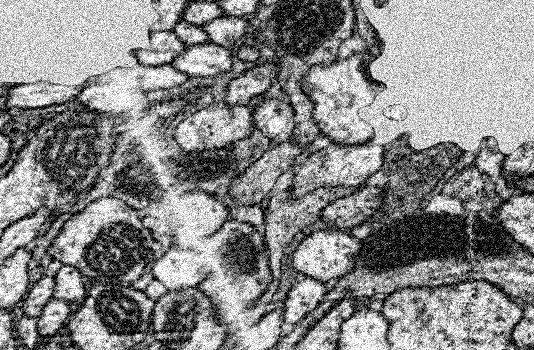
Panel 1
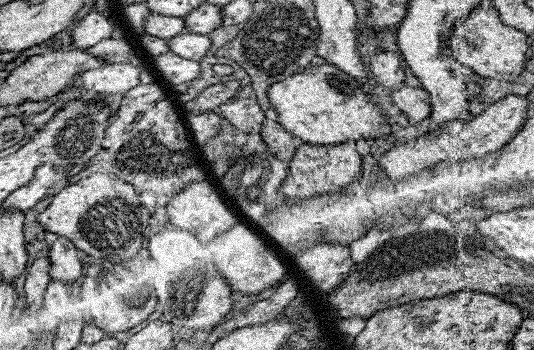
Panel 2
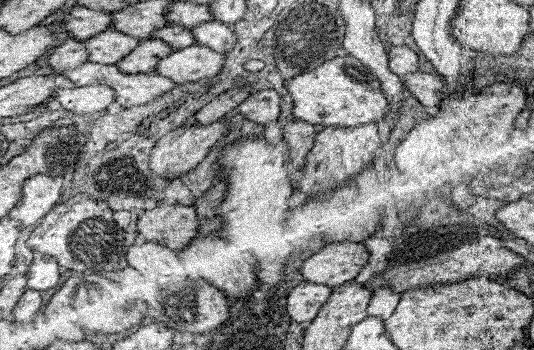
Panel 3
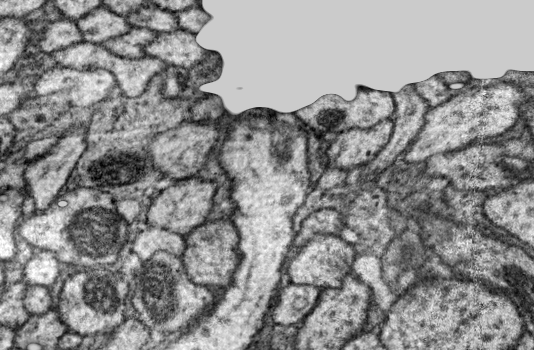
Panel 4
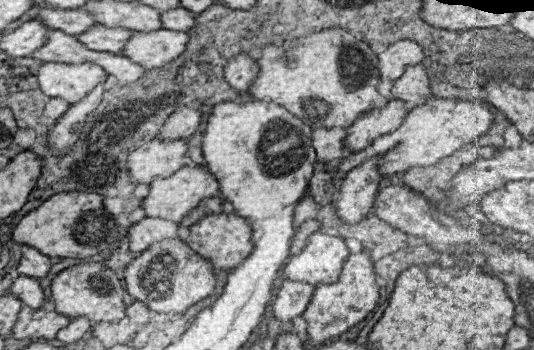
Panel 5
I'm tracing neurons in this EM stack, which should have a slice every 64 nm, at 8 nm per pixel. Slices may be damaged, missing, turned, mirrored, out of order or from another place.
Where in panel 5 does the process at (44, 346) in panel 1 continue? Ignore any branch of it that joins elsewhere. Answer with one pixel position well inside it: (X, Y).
(44, 323)

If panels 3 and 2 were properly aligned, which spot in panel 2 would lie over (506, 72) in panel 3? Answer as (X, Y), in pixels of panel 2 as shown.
(502, 91)

